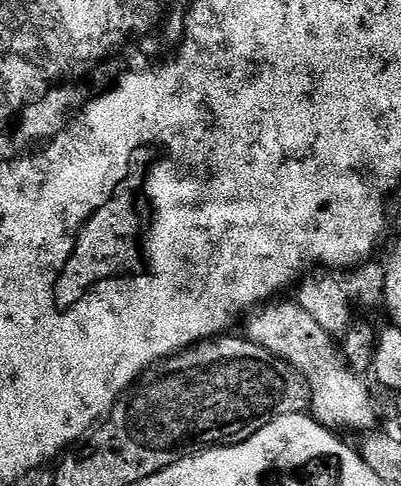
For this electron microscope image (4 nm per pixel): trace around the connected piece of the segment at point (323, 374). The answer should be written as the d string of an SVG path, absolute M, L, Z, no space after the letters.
M279 298L276 299L274 302L268 302L252 311L250 315L246 317L245 325L247 324L247 332L245 331L246 339L251 340L257 346L265 346L268 352L271 353L273 356L278 356L279 359L285 361L287 364L292 364L297 371L299 371L304 380L307 382L308 388L311 390L311 402L309 405L309 412L310 415L314 416L316 420L319 421L320 424L324 424L325 427L332 429L332 430L340 430L339 428L348 428L351 432L359 432L358 434L367 434L372 431L371 428L375 424L375 404L371 401L371 392L369 389L363 385L364 377L362 375L356 374L351 371L348 363L346 360L343 359L340 349L338 347L335 348L333 345L333 337L329 335L328 332L325 330L321 330L321 325L314 320L308 313L300 306L294 299L291 300L283 300L287 298Z

